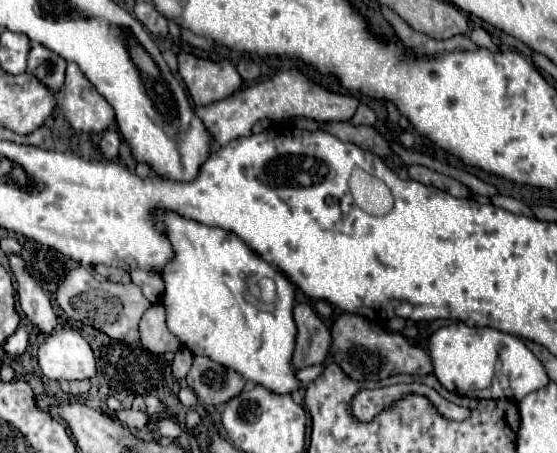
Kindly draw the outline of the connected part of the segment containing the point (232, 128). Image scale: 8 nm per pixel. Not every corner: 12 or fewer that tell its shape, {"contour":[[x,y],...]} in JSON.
{"contour":[[299,68],[195,108],[217,144],[261,118],[349,122],[361,102]]}

